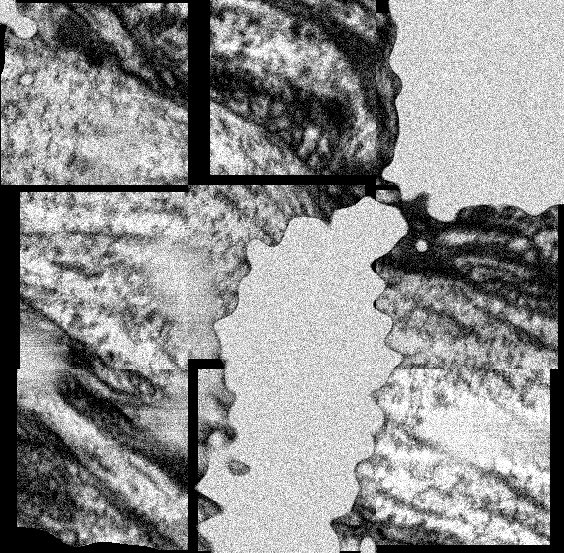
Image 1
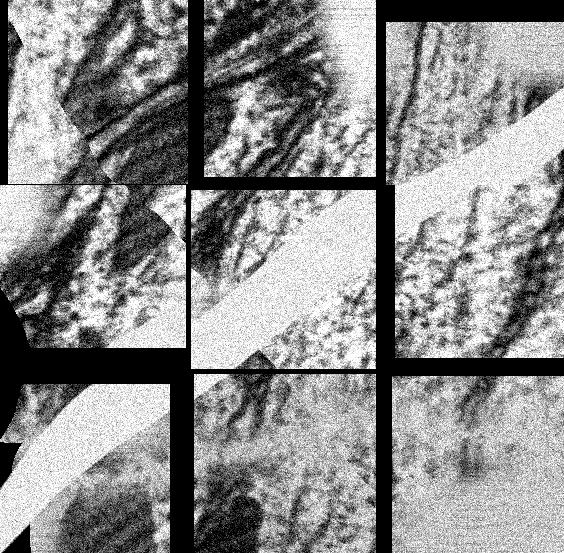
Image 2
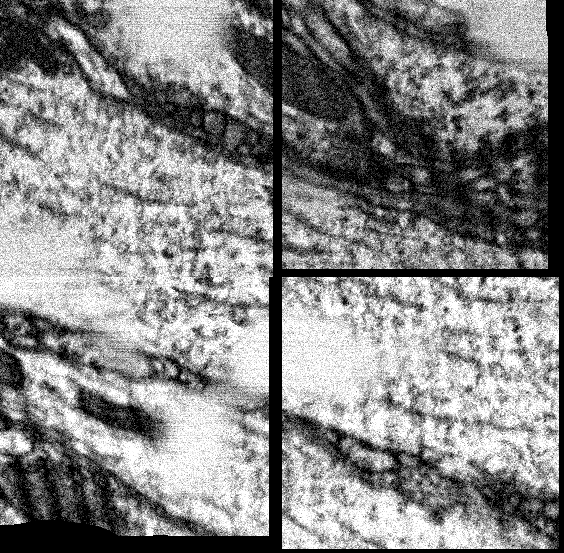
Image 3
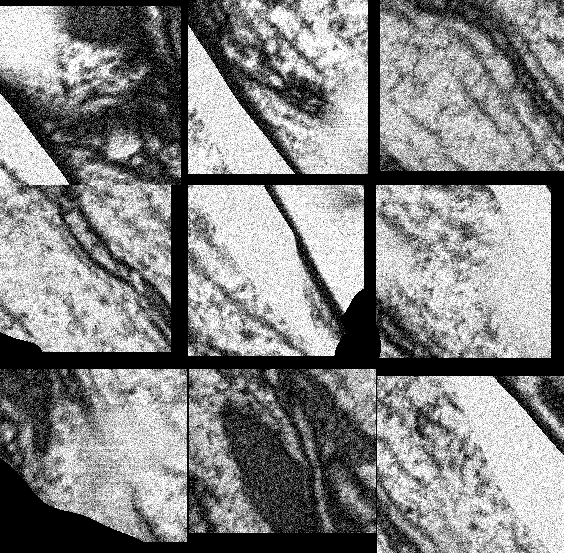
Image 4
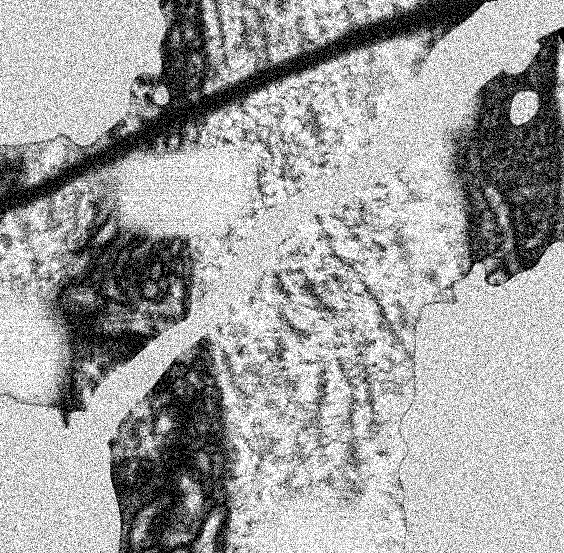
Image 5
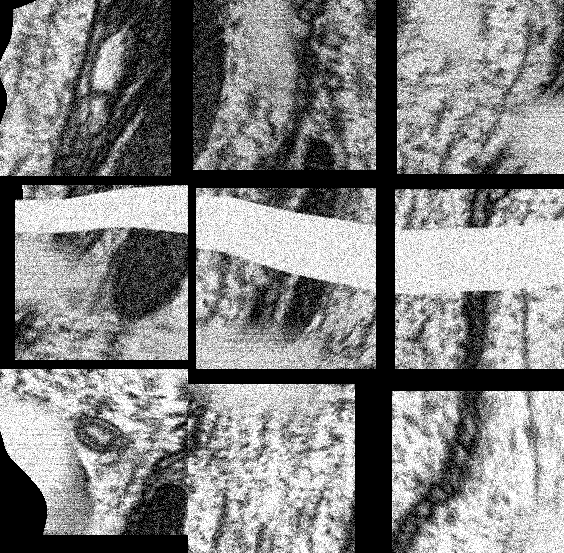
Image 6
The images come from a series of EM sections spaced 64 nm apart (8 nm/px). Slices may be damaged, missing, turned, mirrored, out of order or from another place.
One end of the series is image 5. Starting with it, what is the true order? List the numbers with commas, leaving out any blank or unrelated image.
5, 1, 3, 2, 4, 6

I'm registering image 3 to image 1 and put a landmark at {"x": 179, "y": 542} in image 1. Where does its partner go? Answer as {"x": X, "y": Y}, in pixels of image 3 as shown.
{"x": 218, "y": 527}

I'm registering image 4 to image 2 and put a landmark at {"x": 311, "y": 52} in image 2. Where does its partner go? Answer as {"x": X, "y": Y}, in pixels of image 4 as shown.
{"x": 116, "y": 114}

